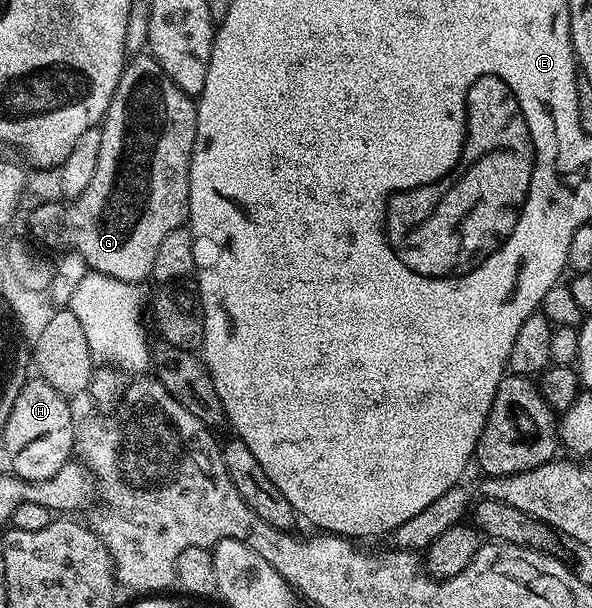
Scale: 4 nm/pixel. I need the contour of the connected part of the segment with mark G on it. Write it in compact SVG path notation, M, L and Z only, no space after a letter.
M150 54L132 55L123 66L109 110L101 121L100 153L92 181L80 196L70 201L71 208L64 212L59 204L37 205L29 215L29 232L34 239L44 237L45 242L71 240L76 254L88 264L86 267L90 271L121 278L121 282L130 284L146 281L153 270L161 241L189 220L189 170L197 134L196 107L196 101L170 80Z

